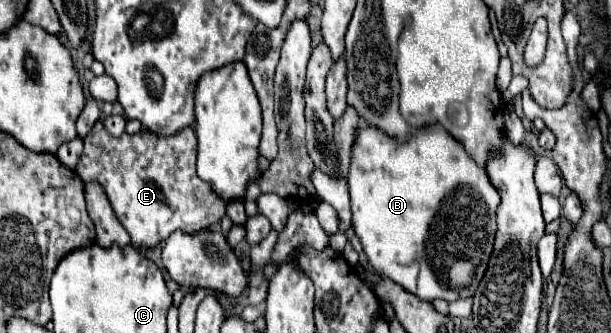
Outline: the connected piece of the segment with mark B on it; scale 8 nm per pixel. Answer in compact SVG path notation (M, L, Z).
M438 124L422 126L422 130L416 130L402 142L374 126L358 128L346 182L352 200L352 228L362 242L370 266L378 274L428 302L436 298L452 302L474 296L492 254L494 212L500 204L500 194L490 184L486 170L466 154L462 142L450 138Z

